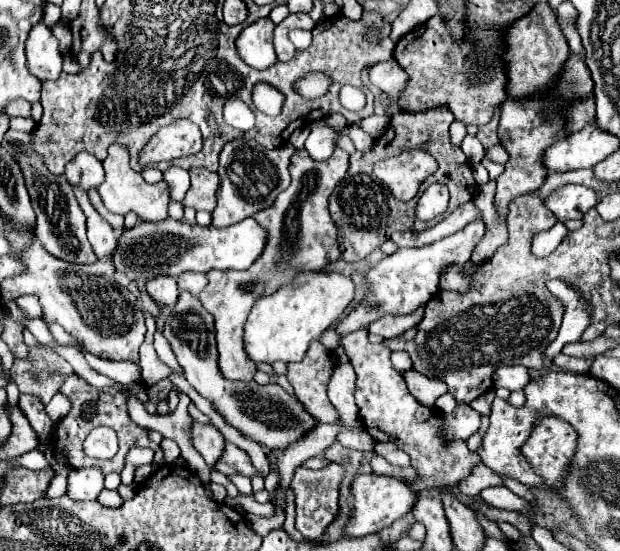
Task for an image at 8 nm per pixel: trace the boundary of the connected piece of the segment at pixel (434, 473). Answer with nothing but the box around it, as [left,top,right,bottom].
[340,331,480,493]

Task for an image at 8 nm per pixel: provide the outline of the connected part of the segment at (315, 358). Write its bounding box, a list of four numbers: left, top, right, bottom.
[288,341,338,423]

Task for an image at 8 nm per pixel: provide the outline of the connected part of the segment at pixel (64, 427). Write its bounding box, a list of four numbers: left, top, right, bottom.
[52,375,158,475]

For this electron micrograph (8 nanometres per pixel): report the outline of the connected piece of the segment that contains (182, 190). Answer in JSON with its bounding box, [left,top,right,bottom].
[164,167,190,201]

